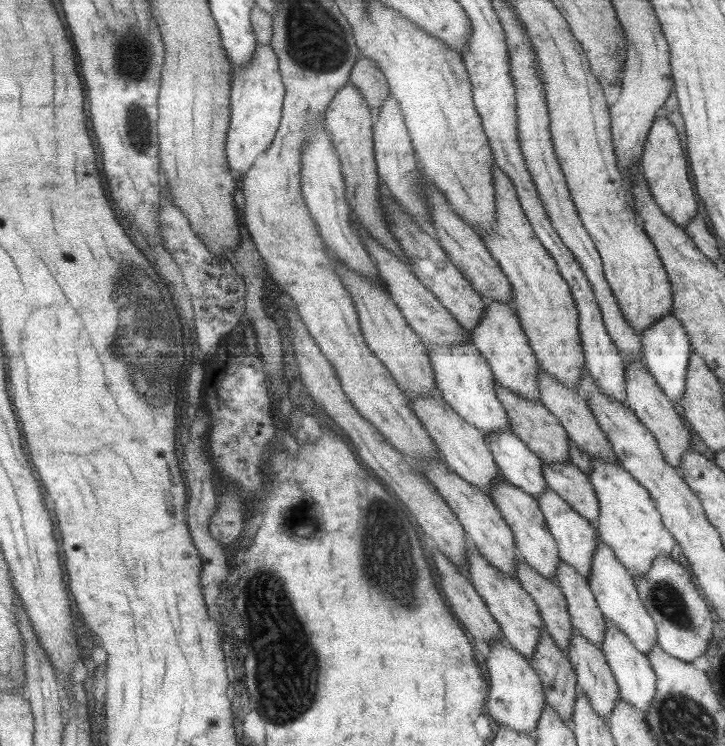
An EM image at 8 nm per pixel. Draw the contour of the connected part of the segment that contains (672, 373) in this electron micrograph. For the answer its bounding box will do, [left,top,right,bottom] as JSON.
[640,312,693,405]

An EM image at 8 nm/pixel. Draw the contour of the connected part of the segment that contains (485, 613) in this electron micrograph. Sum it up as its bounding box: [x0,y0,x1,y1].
[433,550,507,644]

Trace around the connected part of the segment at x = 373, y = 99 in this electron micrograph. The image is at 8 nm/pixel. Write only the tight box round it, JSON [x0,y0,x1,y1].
[352,56,390,115]

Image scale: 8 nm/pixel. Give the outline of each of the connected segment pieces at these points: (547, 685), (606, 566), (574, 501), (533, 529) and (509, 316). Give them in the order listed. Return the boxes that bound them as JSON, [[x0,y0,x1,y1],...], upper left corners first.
[[530,631,579,723],[588,530,657,655],[542,462,600,523],[490,478,561,581],[470,300,540,402]]

